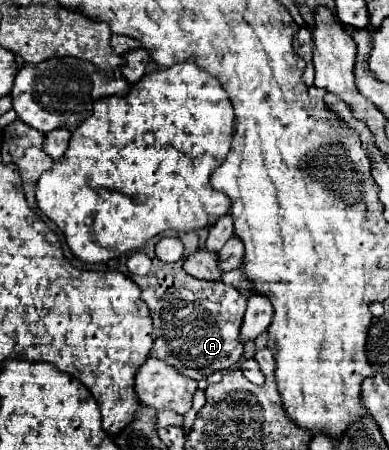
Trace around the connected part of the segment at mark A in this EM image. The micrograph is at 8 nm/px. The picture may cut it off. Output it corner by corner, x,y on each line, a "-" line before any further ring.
161,236
149,240
143,246
153,260
151,272
147,276
131,274
131,280
141,288
141,300
147,304
153,318
153,348
151,358
159,358
171,364
183,376
193,380
203,380
215,370
227,370
237,360
241,360
243,344
239,344
239,328
247,308
247,298
233,286
223,282
197,280
183,270
183,260
175,264
161,262
155,256
155,244

